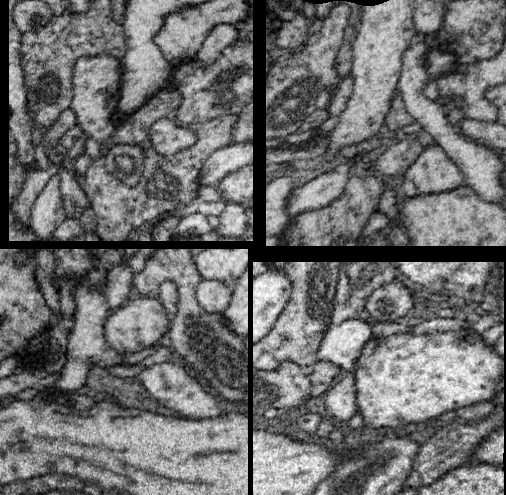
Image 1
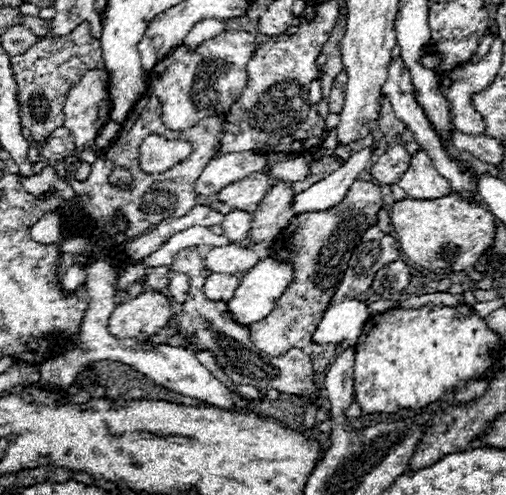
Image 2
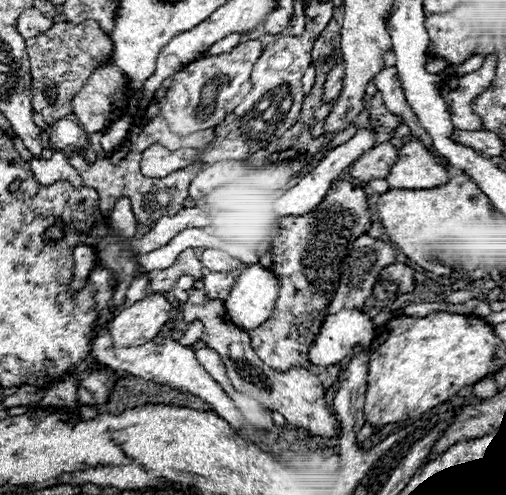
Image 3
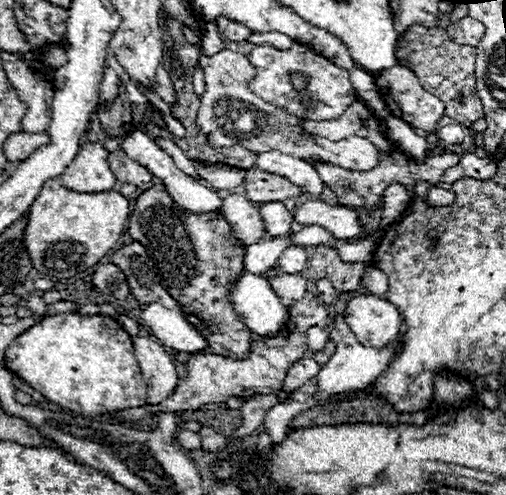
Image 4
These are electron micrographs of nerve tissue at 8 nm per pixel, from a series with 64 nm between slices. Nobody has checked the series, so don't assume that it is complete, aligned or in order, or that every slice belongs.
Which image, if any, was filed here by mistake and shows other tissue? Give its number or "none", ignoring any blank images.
none

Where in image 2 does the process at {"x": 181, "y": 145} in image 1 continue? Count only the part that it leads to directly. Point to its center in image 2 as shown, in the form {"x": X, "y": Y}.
{"x": 154, "y": 154}

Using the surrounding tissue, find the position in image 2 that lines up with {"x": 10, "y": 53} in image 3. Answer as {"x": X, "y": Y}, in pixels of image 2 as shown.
{"x": 0, "y": 68}

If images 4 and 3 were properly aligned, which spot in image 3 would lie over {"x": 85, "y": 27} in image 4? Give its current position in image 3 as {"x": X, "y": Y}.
{"x": 410, "y": 32}

